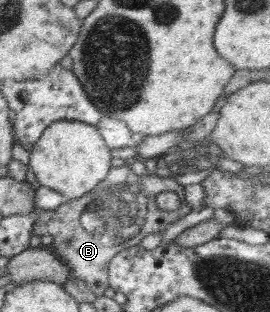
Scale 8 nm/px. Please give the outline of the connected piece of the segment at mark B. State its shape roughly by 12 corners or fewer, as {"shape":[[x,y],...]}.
{"shape":[[112,167],[34,235],[96,296],[111,258],[192,211],[184,186]]}

